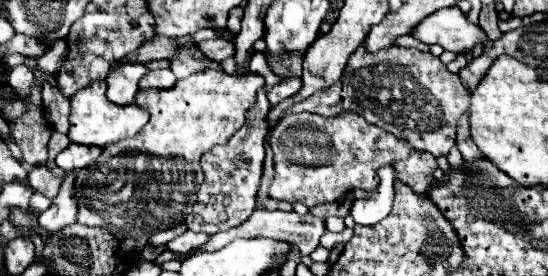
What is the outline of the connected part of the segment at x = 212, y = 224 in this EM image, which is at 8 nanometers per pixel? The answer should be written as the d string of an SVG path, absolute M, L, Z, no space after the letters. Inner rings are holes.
M260 90L258 100L246 112L246 124L230 138L226 146L214 146L202 156L202 170L206 178L198 190L198 200L192 212L186 216L186 224L192 232L216 234L220 230L232 228L234 224L242 224L252 216L266 156L264 140L268 136L268 110L270 102L266 98L266 90ZM232 158L238 158L238 162L234 162Z

